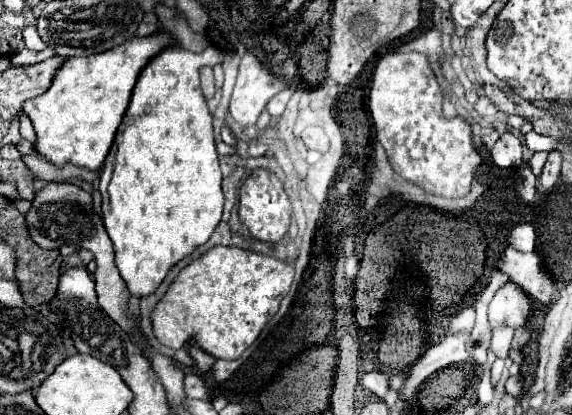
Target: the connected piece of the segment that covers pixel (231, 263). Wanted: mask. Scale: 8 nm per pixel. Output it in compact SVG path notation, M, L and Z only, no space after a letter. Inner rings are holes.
M213 247L193 263L189 263L169 287L167 295L153 309L153 333L161 345L171 349L183 349L195 341L199 349L213 355L215 359L237 359L241 353L259 337L267 321L277 313L281 299L289 293L293 281L293 265L283 259L251 253L239 247Z

